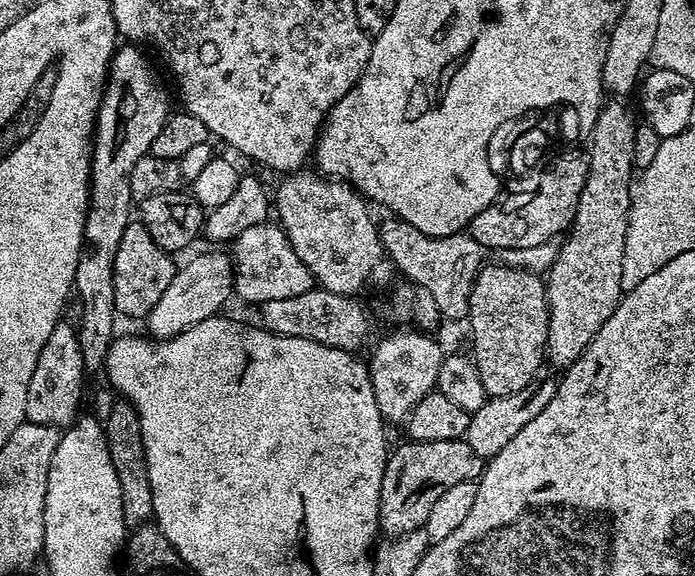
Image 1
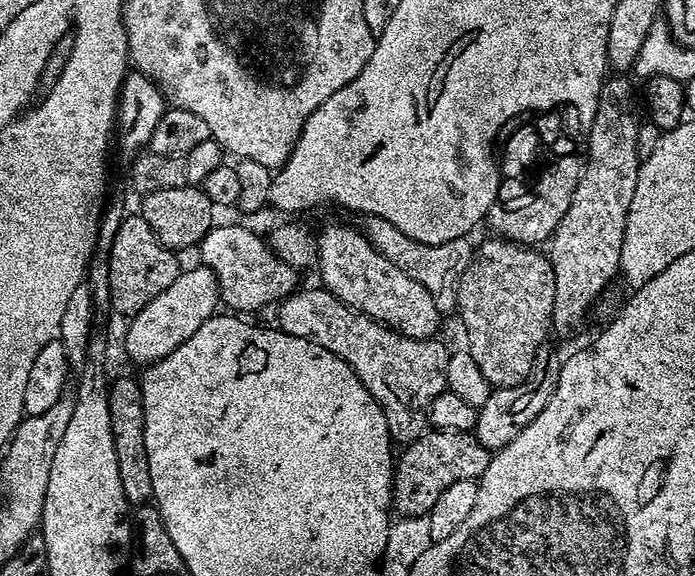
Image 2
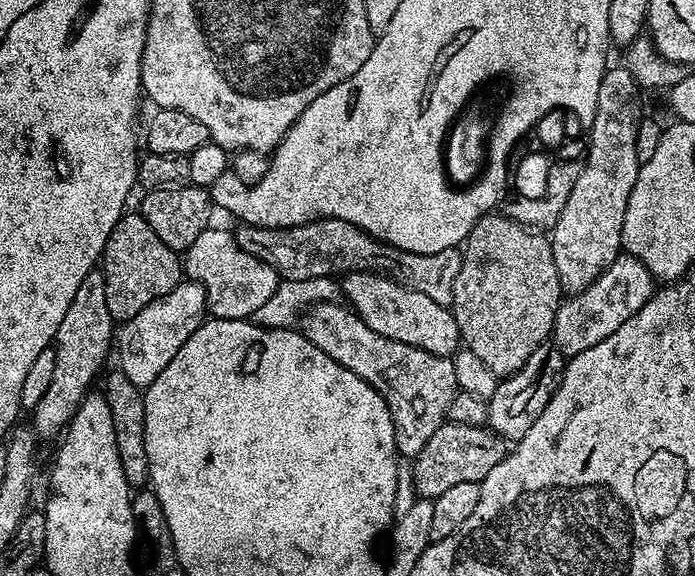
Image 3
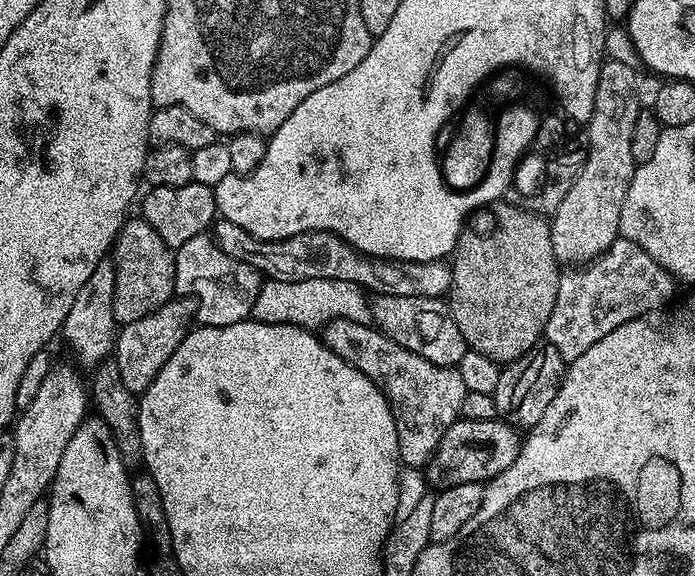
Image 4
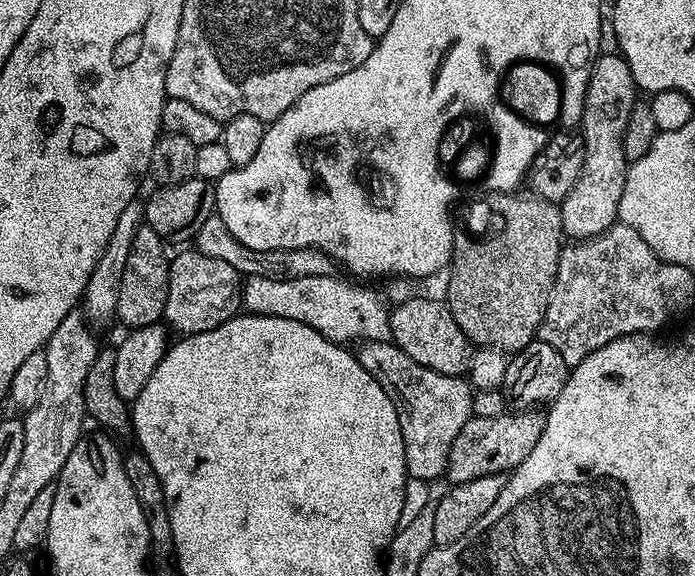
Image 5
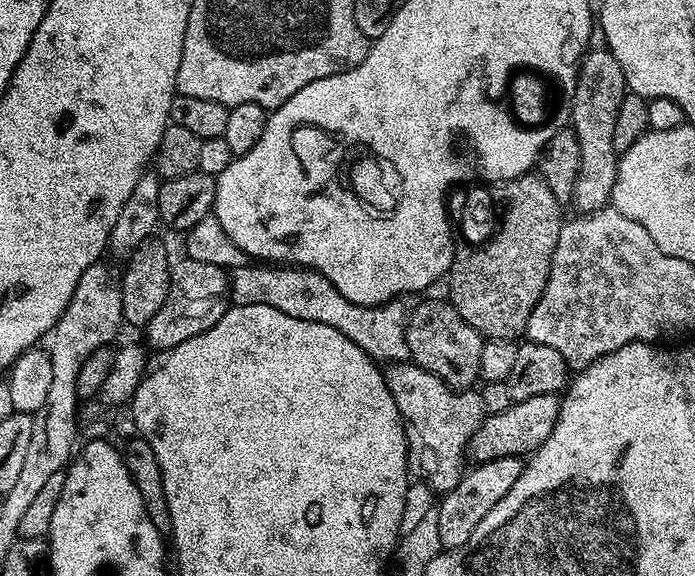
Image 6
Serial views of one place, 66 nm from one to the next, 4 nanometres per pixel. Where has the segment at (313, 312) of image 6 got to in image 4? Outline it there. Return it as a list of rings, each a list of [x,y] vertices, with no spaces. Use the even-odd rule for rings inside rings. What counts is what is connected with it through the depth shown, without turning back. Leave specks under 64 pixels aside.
[[[306,278],[302,282],[265,279],[258,290],[254,316],[267,324],[297,324],[299,328],[320,330],[332,320],[369,323],[372,305],[369,293],[354,282],[334,278]]]

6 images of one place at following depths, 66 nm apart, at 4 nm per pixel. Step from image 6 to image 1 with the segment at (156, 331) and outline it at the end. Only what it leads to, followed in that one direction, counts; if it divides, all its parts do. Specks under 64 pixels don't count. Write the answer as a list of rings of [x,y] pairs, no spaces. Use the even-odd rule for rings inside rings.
[[[265,222],[242,230],[231,245],[230,255],[234,261],[234,292],[248,304],[259,306],[274,302],[274,298],[290,298],[306,294],[314,287],[314,281],[306,262],[294,254],[292,244],[283,228],[276,222]]]

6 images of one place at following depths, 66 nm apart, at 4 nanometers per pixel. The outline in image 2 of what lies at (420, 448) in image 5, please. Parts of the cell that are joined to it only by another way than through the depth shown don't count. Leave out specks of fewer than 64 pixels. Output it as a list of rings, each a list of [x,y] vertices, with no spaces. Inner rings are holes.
[[[301,287],[279,301],[280,313],[275,323],[280,331],[294,338],[306,338],[346,361],[384,411],[393,441],[400,446],[412,444],[424,435],[430,424],[432,403],[447,389],[446,362],[450,348],[440,338],[415,340],[394,332],[346,306],[327,288],[315,287]]]

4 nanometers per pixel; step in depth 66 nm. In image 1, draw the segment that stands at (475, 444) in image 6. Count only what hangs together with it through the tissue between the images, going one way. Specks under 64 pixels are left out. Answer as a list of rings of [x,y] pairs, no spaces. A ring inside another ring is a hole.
[[[464,439],[446,442],[413,440],[403,443],[389,451],[386,470],[382,474],[380,532],[388,538],[423,528],[426,518],[430,518],[434,502],[438,502],[438,498],[442,498],[450,486],[458,486],[458,482],[467,480],[479,481],[486,467],[485,457],[474,454]]]

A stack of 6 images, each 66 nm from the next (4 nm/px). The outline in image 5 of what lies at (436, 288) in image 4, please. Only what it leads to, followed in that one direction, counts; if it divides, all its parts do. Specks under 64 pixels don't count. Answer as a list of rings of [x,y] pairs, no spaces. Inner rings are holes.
[[[215,214],[210,218],[206,218],[202,230],[198,230],[198,234],[194,238],[194,244],[202,254],[227,262],[228,265],[234,266],[236,272],[243,274],[245,277],[281,276],[282,278],[304,278],[306,276],[331,276],[334,272],[332,257],[326,255],[320,248],[270,250],[269,252],[250,250],[250,246],[238,242],[238,238],[234,238],[234,234],[230,234],[230,230],[226,230],[226,222],[222,222],[222,218]]]

